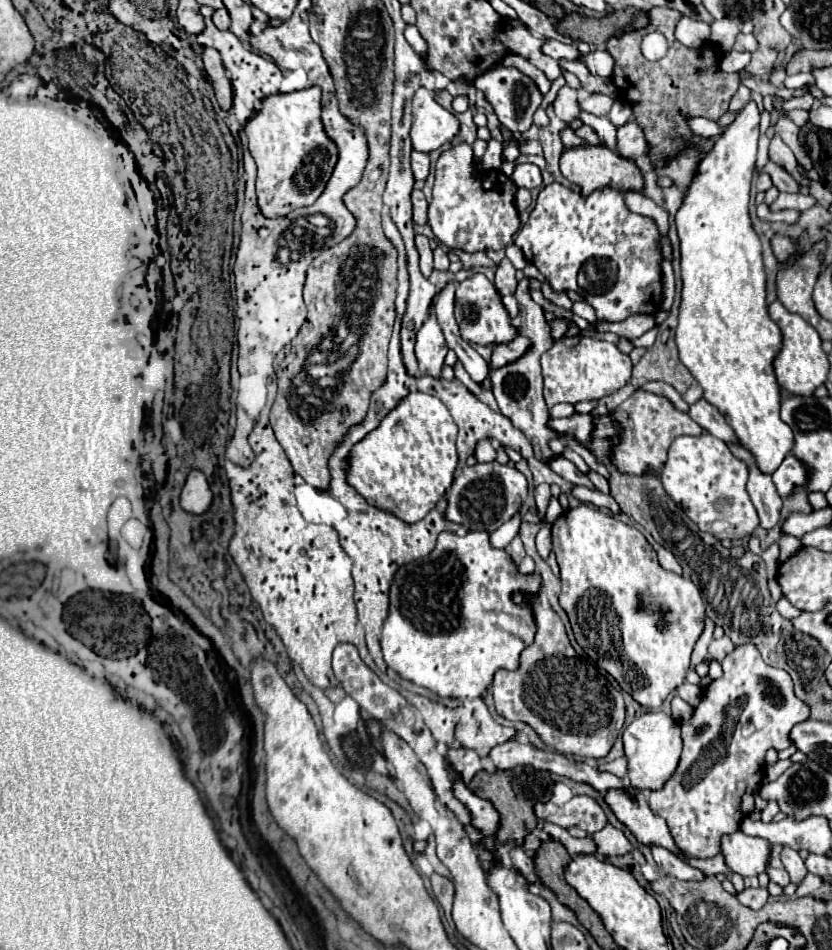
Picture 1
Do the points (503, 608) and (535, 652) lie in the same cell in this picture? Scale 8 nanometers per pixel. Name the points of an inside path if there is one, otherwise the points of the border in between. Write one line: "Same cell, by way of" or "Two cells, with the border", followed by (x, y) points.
Two cells, with the border (520, 665), (520, 654), (528, 644), (532, 643), (536, 633), (536, 625), (532, 614)

